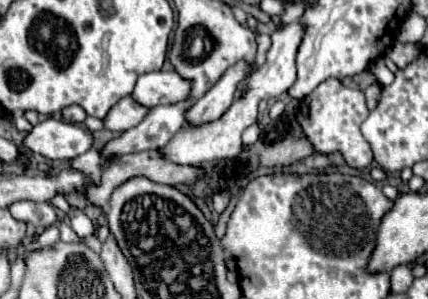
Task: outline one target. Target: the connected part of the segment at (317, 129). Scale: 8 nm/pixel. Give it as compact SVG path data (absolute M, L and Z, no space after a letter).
M327 79L325 83L321 83L321 87L317 87L317 91L313 91L311 95L305 97L305 101L301 101L297 121L301 123L307 139L313 143L317 153L341 151L345 161L351 167L363 169L373 163L371 147L359 131L359 125L365 121L367 115L369 115L369 109L365 105L363 91L347 89L337 79Z

